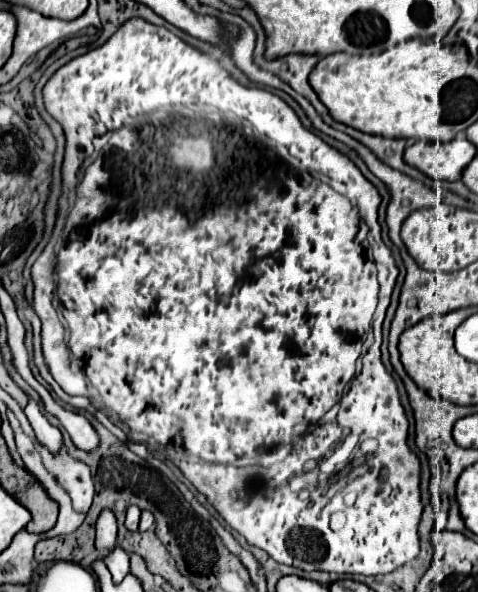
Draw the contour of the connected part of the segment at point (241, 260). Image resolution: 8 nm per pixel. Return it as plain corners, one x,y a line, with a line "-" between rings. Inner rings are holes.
141,18
127,20
127,22
125,22
125,24
123,24
123,26
121,26
121,28
119,28
119,30
117,30
117,32
115,32
115,34
113,34
113,36
111,36
111,38
109,38
103,46
101,46
101,48
95,48
95,50
91,50
91,52
87,52
87,54
83,54
83,56
77,56
77,58
73,58
71,62
67,62
65,66
61,66
61,68
53,74
53,78
45,84
45,88
43,88
43,98
45,98
47,112
49,112
51,116
55,116
55,118
61,122
61,126
63,126
63,130
65,130
65,136
67,136
67,150
65,150
65,162
63,162
63,178
79,178
79,170
81,170
81,166
83,166
83,160
87,160
87,158
93,154
93,144
91,144
91,142
93,142
93,138
103,136
103,134
107,134
107,132
111,132
111,130
119,130
119,128
125,124
125,120
127,120
127,118
136,119
136,122
138,123
137,136
139,136
137,144
133,146
133,152
123,152
123,150
117,150
117,148
113,148
113,150
111,150
111,152
107,152
107,154
103,154
103,152
101,152
101,154
99,154
99,158
97,158
97,160
95,160
95,162
93,162
93,164
85,170
85,174
83,174
83,178
81,178
81,182
79,182
79,186
77,186
77,202
75,202
73,210
69,212
69,218
66,219
65,224
63,224
63,228
57,228
55,223
47,248
45,248
45,250
43,250
43,254
37,258
37,262
33,264
33,270
31,270
31,276
33,276
33,282
35,282
33,308
35,308
35,312
37,312
37,316
41,318
41,324
43,324
43,330
41,330
41,338
43,338
43,356
45,356
45,362
47,362
49,372
51,372
51,376
55,378
55,382
57,382
57,384
59,384
59,386
67,392
67,394
73,394
73,396
87,396
87,398
91,398
91,400
97,404
97,408
101,408
103,412
111,412
111,416
115,418
115,422
117,422
121,428
125,428
125,426
127,426
125,430
129,430
129,432
139,432
139,434
145,434
145,436
153,438
153,440
157,442
157,450
159,450
161,454
165,454
165,458
171,458
171,460
173,460
173,462
181,468
181,472
187,476
187,480
189,480
189,482
191,482
191,484
193,484
199,492
203,492
203,494
207,496
207,500
209,500
209,502
215,506
215,510
217,510
217,512
225,518
225,522
227,522
231,528
235,528
239,534
243,534
251,546
257,546
257,548
265,550
265,552
267,552
267,554
269,554
275,562
279,562
279,564
295,566
295,568
305,570
305,572
321,570
321,572
335,572
335,574
363,574
363,576
379,576
379,574
389,574
389,572
393,572
393,570
401,568
403,564
407,564
407,562
415,560
415,558
419,556
419,522
421,522
421,518
423,518
423,510
425,510
425,504
423,504
423,500
421,500
421,488
419,488
419,486
421,486
421,462
419,462
419,458
411,452
411,448
409,448
409,444
407,444
407,436
409,436
409,420
407,420
405,408
403,408
403,404
401,404
401,398
399,398
399,392
397,392
397,384
395,384
393,376
387,372
387,368
385,368
381,360
380,347
382,344
382,324
386,316
387,308
389,304
391,304
391,292
393,292
395,280
397,280
397,276
399,276
399,270
397,270
397,266
395,266
395,258
393,258
391,250
389,250
389,248
383,244
383,240
381,240
381,226
379,226
379,222
377,222
377,208
379,208
379,204
381,204
381,196
379,196
377,188
375,188
375,186
373,186
373,184
371,184
371,182
369,182
369,180
367,180
367,178
359,172
359,168
357,168
357,166
355,166
355,164
353,164
347,156
343,156
341,152
337,152
335,148
331,148
329,144
325,144
325,142
323,142
319,136
315,136
313,132
309,132
309,130
301,124
301,120
297,118
297,114
293,112
293,109
290,106
287,106
287,104
285,104
279,96
275,96
275,94
271,94
271,92
265,92
265,90
261,90
261,88
245,88
245,86
241,86
241,84
239,84
237,80
233,80
233,78
231,78
231,76
229,76
229,74
227,74
227,72
225,72
225,70
223,70
223,68
221,68
221,66
219,66
219,64
211,58
211,56
207,56
207,54
199,52
197,48
193,48
193,46
185,44
181,38
177,38
175,34
171,34
167,28
163,28
163,26
153,26
153,24
149,24
149,22
141,20
-
235,130
239,132
231,138
231,142
227,142
227,140
225,140
225,134
227,135
228,133
230,135
-
262,136
267,136
267,138
272,138
273,140
270,142
262,142
-
181,152
189,152
189,164
181,164
181,162
179,162
-
97,306
103,306
103,314
97,314
-
373,312
375,312
372,324
374,343
362,357
361,374
359,374
359,376
353,380
353,384
351,384
351,406
341,408
341,418
339,418
339,414
337,414
337,422
339,422
339,426
341,426
341,428
347,428
349,432
353,432
355,436
359,436
359,442
360,440
365,440
365,438
375,438
375,440
379,442
379,448
377,448
377,452
375,452
375,454
367,460
367,466
369,466
369,468
367,468
367,472
365,472
363,476
359,476
359,478
355,478
353,481
348,481
348,473
346,473
346,469
344,469
344,474
340,474
337,482
329,487
327,493
316,500
310,509
311,512
309,512
309,502
303,502
303,500
299,500
299,498
310,498
310,490
314,489
314,487
318,485
317,467
312,471
309,471
307,468
307,472
303,467
303,474
293,476
294,466
292,466
291,463
286,462
286,459
280,464
277,464
277,466
273,466
273,468
263,468
261,464
255,464
255,466
247,464
244,456
247,456
248,459
249,456
251,456
250,459
255,460
259,454
268,453
268,451
280,444
293,445
298,438
301,438
307,432
309,424
317,424
317,422
321,420
321,416
323,416
327,410
331,410
331,408
333,408
333,406
341,400
341,396
343,396
343,388
345,388
345,386
347,386
347,382
353,378
353,374
341,374
341,378
337,378
339,374
335,374
335,382
321,382
321,374
325,374
325,378
333,378
331,368
337,368
337,358
343,358
343,342
365,342
365,338
367,338
367,334
369,334
369,330
371,330
371,318
373,318
-
59,317
62,317
65,320
69,331
68,347
70,350
70,362
63,362
63,350
67,350
67,338
65,338
65,326
63,326
63,322
61,322
61,318
-
297,348
303,348
303,356
293,358
293,352
297,352
-
332,498
357,498
357,502
345,510
345,514
347,514
345,526
343,526
339,532
335,532
335,530
331,530
331,528
314,528
316,523
315,521
318,519
321,510

